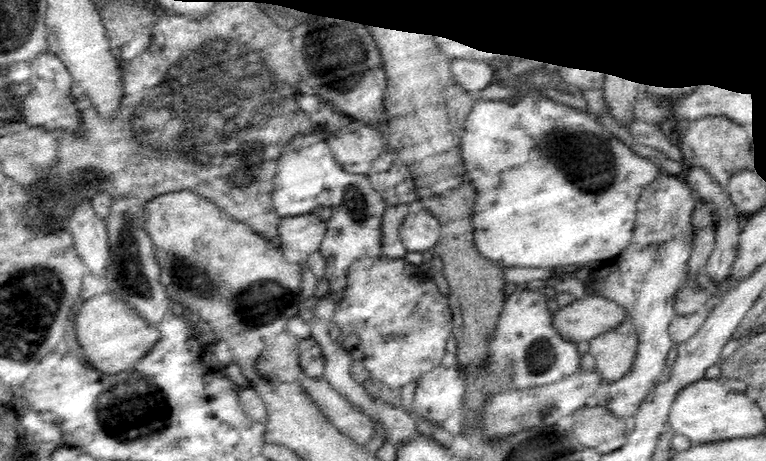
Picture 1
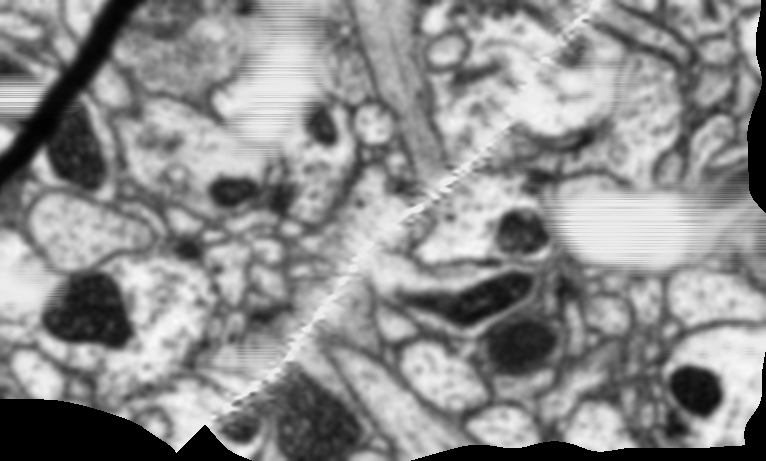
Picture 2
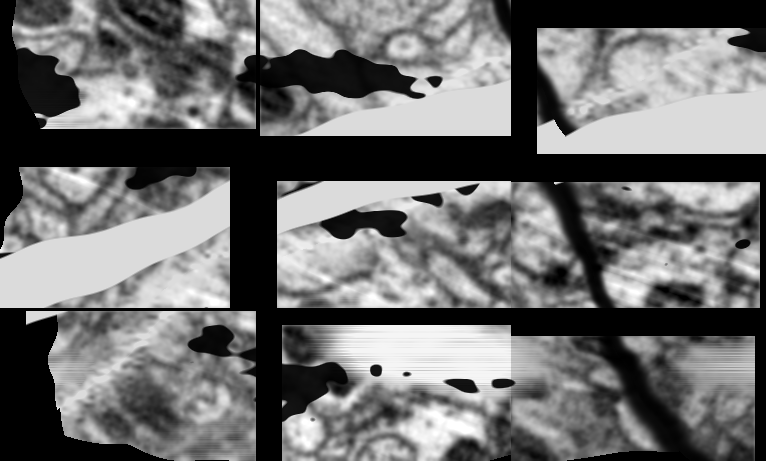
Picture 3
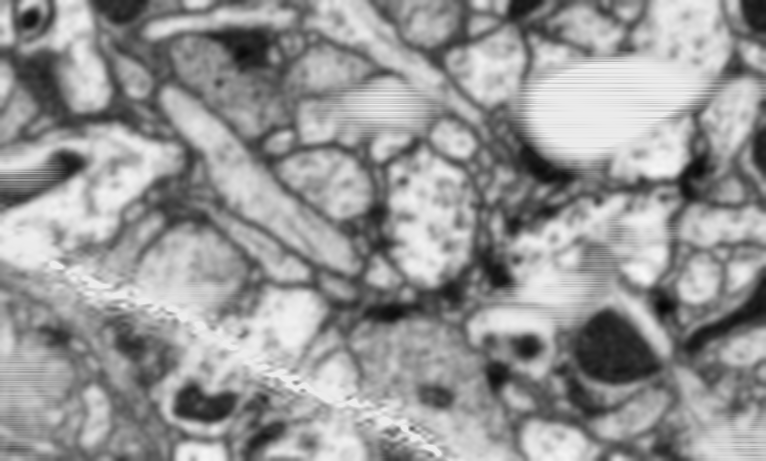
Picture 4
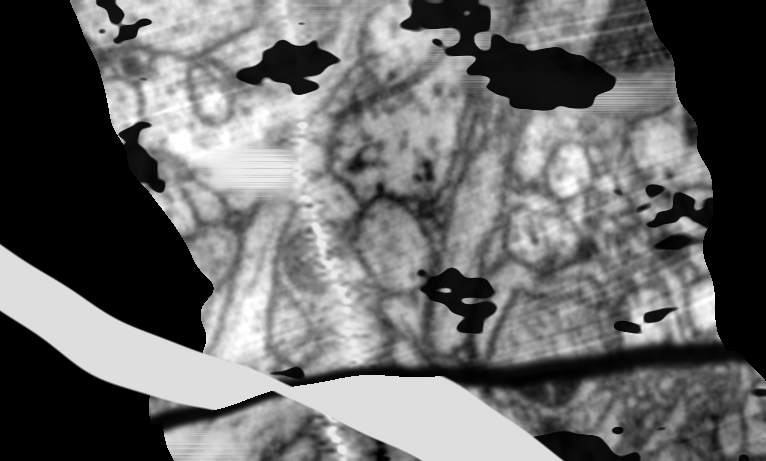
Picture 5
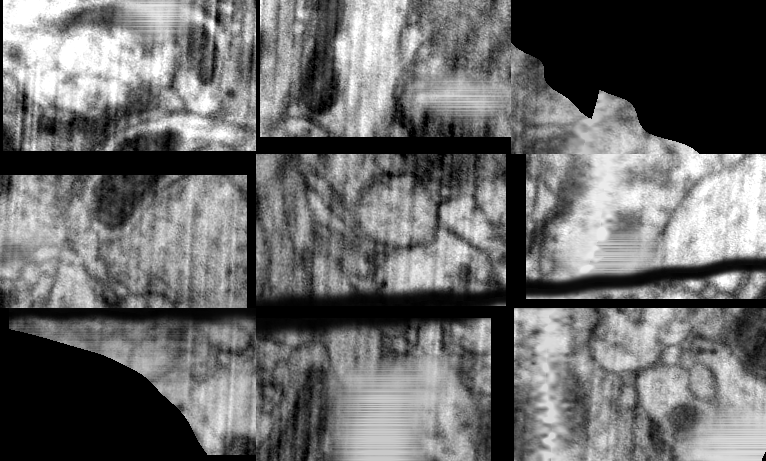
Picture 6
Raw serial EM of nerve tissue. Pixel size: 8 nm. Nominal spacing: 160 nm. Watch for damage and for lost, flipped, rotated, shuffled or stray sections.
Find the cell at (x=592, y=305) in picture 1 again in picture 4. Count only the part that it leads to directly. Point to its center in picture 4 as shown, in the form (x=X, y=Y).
(x=701, y=225)

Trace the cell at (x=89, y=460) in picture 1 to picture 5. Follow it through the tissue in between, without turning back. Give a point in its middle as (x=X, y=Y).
(x=707, y=304)

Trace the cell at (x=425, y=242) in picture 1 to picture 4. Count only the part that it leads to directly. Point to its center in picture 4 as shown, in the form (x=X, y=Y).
(x=451, y=137)

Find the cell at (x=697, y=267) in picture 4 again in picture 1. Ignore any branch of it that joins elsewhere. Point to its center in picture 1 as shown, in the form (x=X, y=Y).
(x=614, y=350)

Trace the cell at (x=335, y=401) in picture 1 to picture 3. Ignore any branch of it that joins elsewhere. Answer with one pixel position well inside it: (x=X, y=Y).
(x=464, y=287)

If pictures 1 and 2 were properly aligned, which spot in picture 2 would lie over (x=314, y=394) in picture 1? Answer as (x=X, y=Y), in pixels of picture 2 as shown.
(x=274, y=295)

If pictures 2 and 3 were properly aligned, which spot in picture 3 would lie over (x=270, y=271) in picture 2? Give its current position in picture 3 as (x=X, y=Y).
(x=503, y=303)

